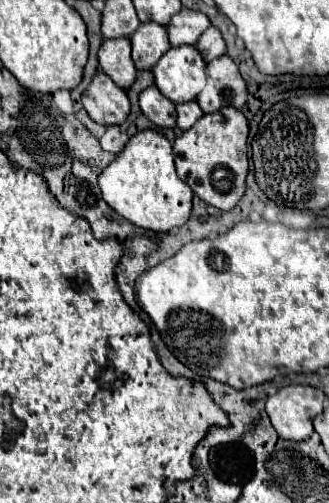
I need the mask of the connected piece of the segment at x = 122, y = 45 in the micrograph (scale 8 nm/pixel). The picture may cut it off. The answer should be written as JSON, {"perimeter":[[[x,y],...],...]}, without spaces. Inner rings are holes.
{"perimeter":[[[126,38],[104,40],[98,52],[100,70],[106,72],[124,90],[128,90],[136,80],[136,68],[130,58],[130,52],[132,52],[132,46],[130,46],[130,40]]]}

